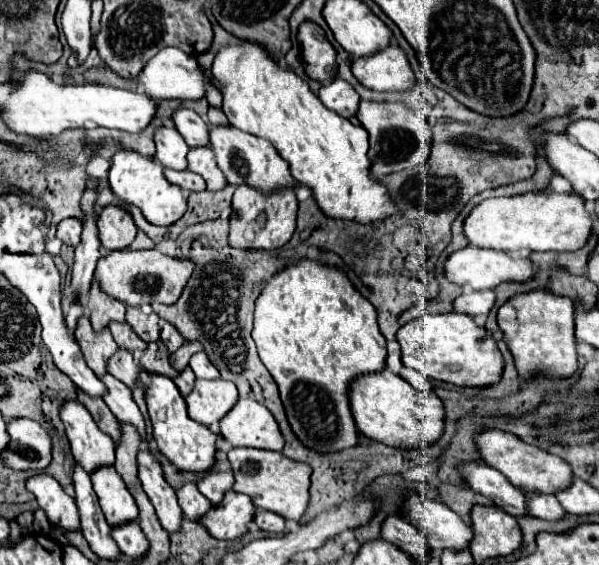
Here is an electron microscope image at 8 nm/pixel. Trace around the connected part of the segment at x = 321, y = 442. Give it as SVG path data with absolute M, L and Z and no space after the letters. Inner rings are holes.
M302 260L270 278L256 300L252 338L262 364L280 390L294 436L318 454L334 454L358 444L348 392L352 380L382 372L386 338L378 330L374 306L360 296L342 270Z

